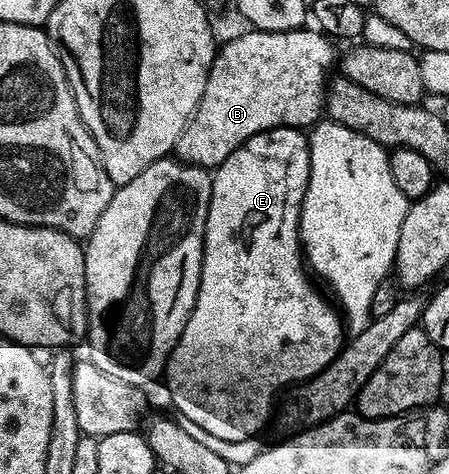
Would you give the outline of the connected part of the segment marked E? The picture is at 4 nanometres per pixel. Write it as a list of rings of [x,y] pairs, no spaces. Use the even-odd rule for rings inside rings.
[[[275,127],[250,137],[242,146],[234,149],[234,153],[230,153],[230,157],[226,157],[226,161],[222,161],[212,175],[212,196],[206,217],[206,229],[204,230],[204,256],[202,257],[198,293],[194,301],[194,309],[184,326],[184,332],[181,333],[179,341],[176,342],[172,356],[168,358],[166,376],[168,375],[168,391],[172,394],[172,403],[181,411],[180,415],[185,419],[194,421],[197,425],[202,425],[216,439],[237,443],[238,441],[257,438],[261,434],[259,431],[267,425],[268,418],[272,415],[272,398],[275,397],[276,390],[279,387],[286,386],[287,383],[300,385],[313,379],[319,371],[329,367],[333,359],[340,353],[342,346],[340,334],[345,334],[345,324],[342,322],[337,308],[331,302],[328,304],[316,292],[315,285],[317,286],[317,284],[313,282],[306,270],[306,260],[300,245],[300,210],[304,204],[304,194],[308,188],[309,177],[310,149],[308,148],[308,135],[295,127]]]

